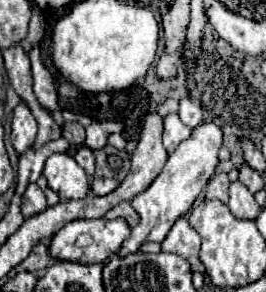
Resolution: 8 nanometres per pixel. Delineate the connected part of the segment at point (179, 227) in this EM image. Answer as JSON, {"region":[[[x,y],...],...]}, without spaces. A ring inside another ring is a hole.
{"region":[[[179,218],[173,228],[169,230],[167,238],[161,242],[161,248],[165,252],[173,252],[183,256],[187,262],[191,262],[193,272],[205,274],[205,266],[199,260],[199,248],[201,248],[201,236],[187,224],[187,218]]]}

